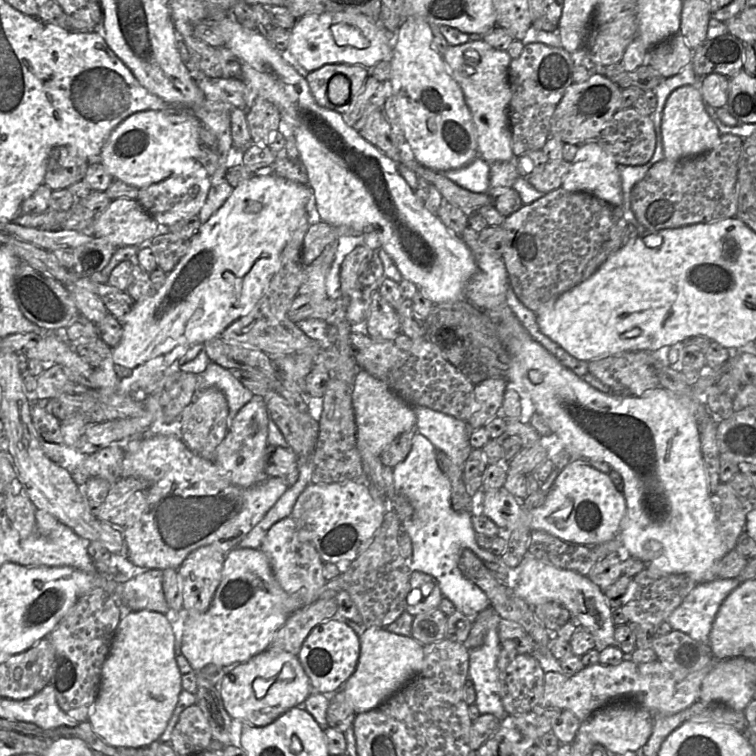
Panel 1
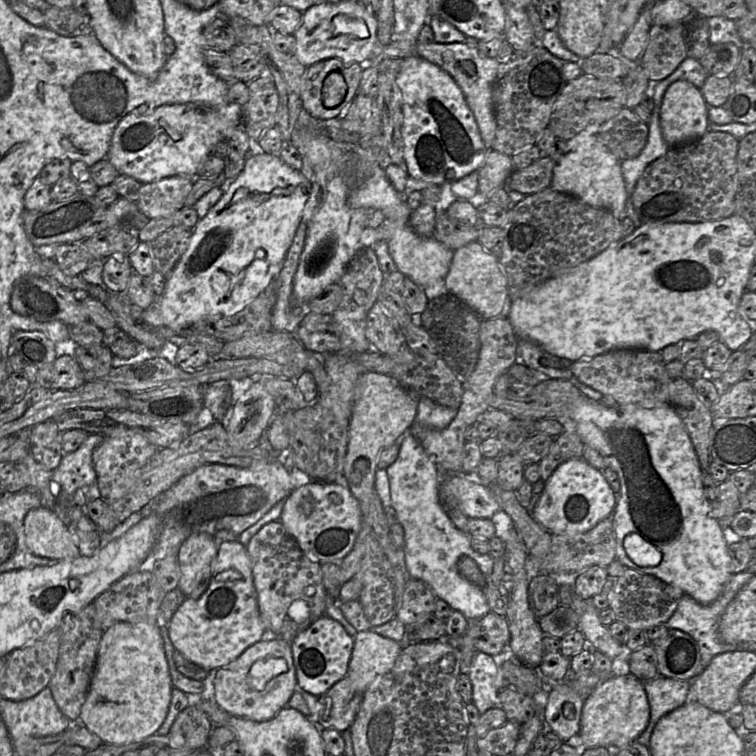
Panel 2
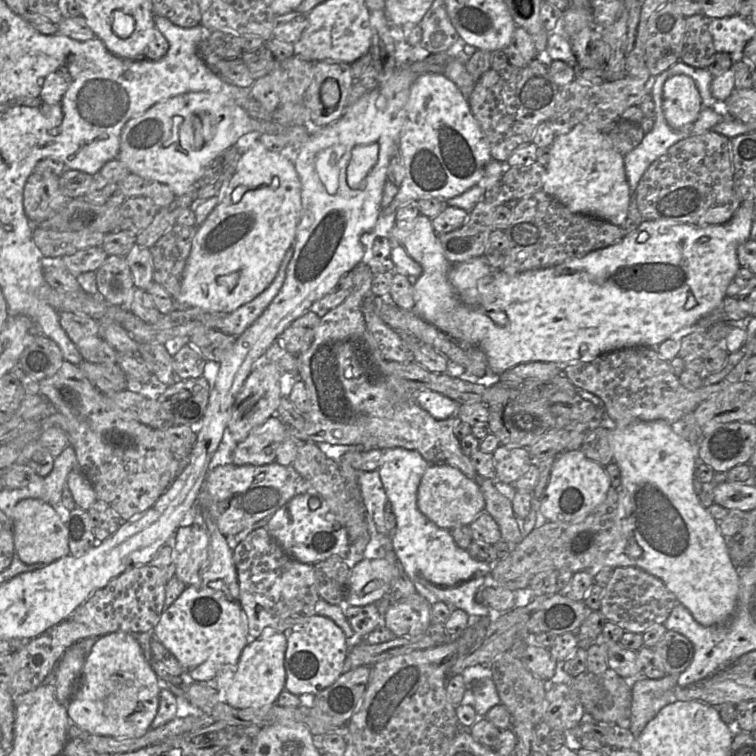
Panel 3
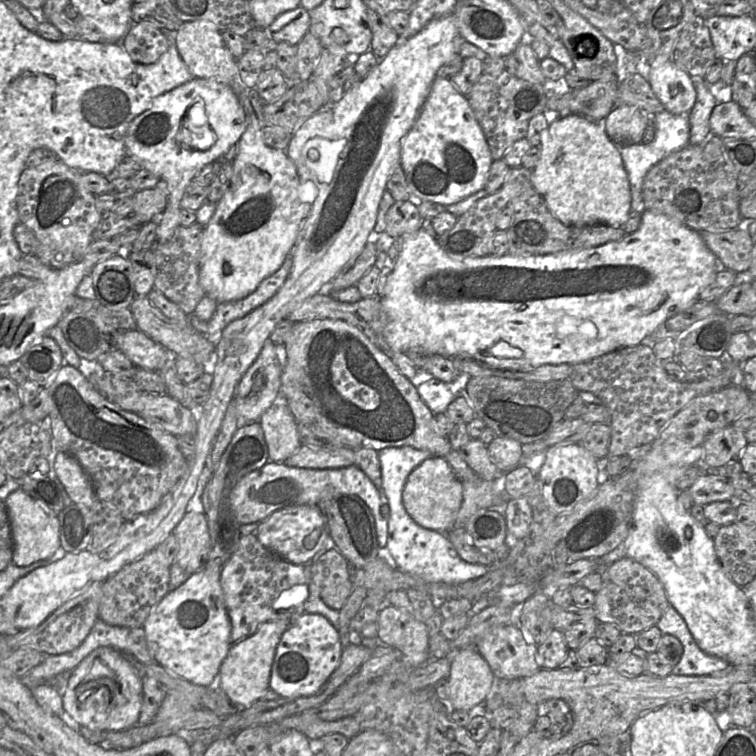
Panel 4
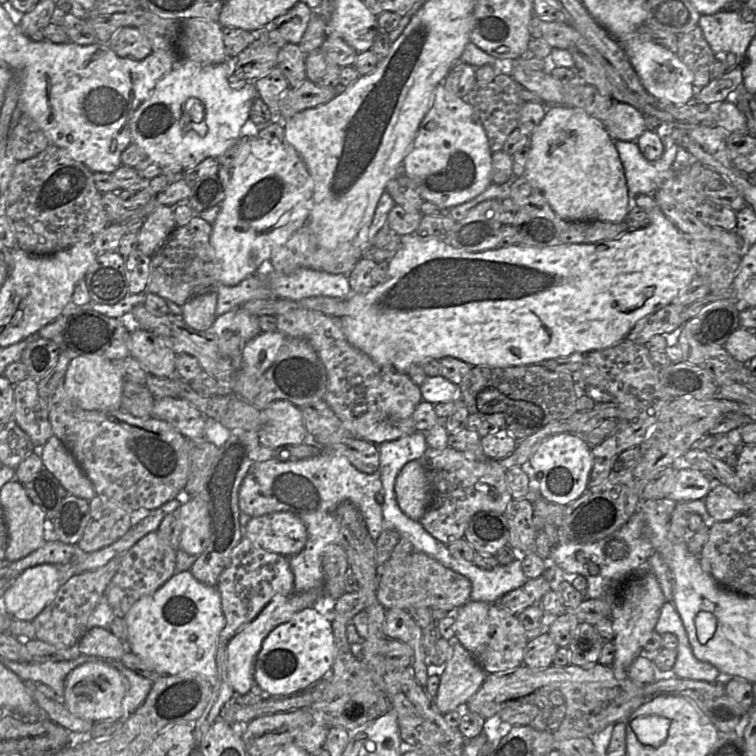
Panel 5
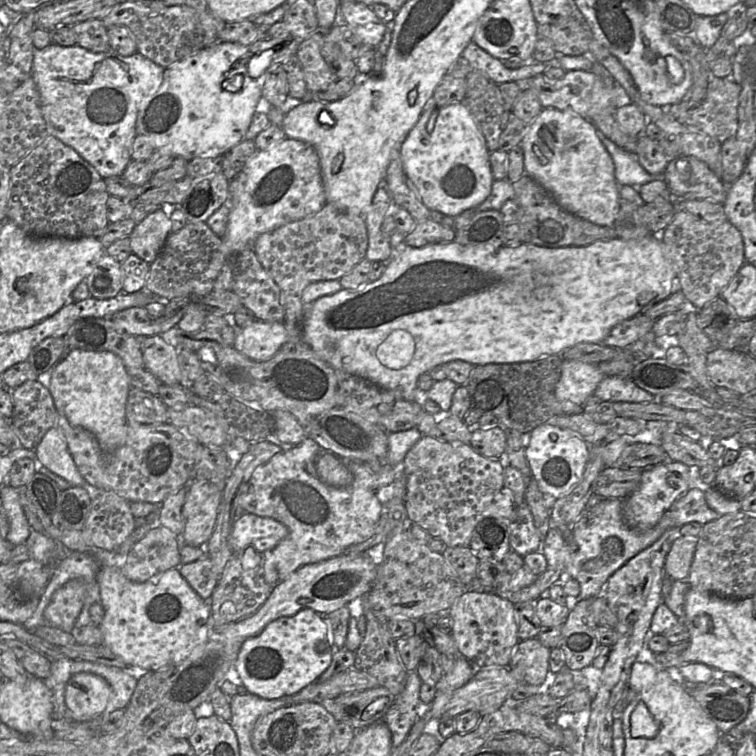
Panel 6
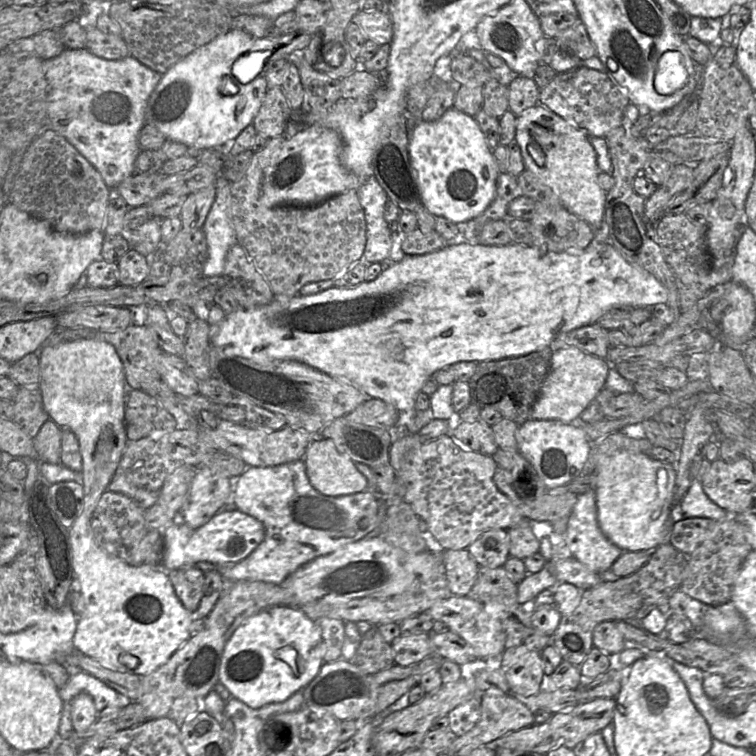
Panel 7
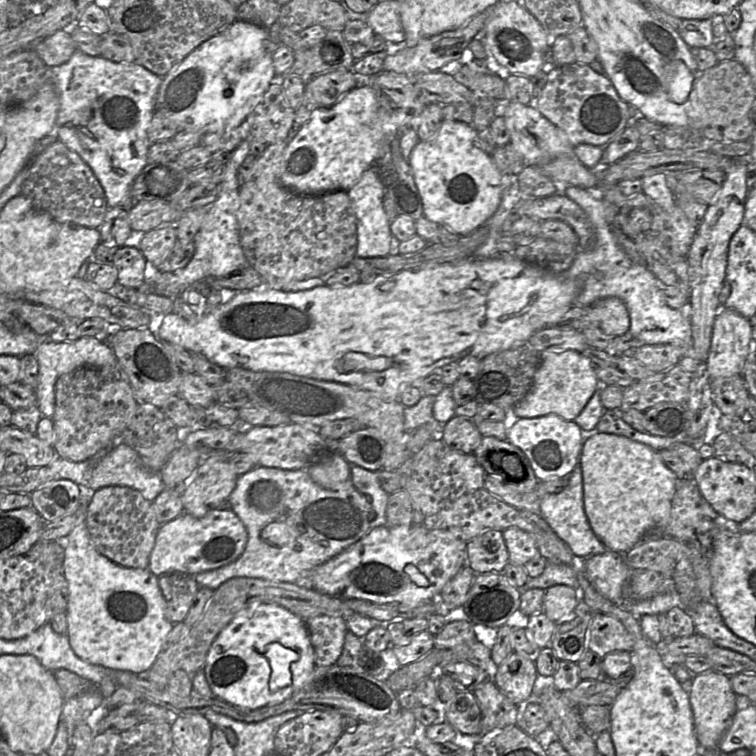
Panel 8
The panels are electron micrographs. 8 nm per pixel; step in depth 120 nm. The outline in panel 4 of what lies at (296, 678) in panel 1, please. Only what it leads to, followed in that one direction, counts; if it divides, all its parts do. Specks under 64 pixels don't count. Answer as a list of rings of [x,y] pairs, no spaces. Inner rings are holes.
[[[275,620],[261,624],[255,633],[239,642],[232,642],[227,657],[220,667],[220,689],[237,707],[250,707],[262,699],[270,688],[270,676],[277,645],[292,624]]]

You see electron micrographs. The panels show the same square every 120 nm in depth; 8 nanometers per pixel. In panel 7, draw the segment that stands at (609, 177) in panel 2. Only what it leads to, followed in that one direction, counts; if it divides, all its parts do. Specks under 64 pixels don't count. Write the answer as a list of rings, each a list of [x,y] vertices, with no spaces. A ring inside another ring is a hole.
[[[536,105],[517,116],[514,142],[520,148],[525,169],[550,187],[568,212],[594,230],[599,229],[604,219],[607,192],[597,182],[600,170],[587,132],[546,107]]]

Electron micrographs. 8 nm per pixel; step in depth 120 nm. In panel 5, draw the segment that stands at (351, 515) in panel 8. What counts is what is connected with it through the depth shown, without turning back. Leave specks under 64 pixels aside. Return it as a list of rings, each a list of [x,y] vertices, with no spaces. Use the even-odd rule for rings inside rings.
[[[323,449],[323,452],[308,459],[297,461],[271,459],[262,463],[255,463],[241,483],[238,504],[240,511],[251,517],[284,511],[291,512],[302,520],[307,529],[307,542],[300,553],[289,557],[289,564],[294,574],[294,590],[295,592],[306,592],[311,589],[321,589],[324,597],[326,597],[323,587],[322,558],[325,548],[330,544],[335,544],[339,534],[336,514],[338,505],[346,500],[357,505],[365,519],[372,539],[376,541],[384,530],[382,506],[376,501],[376,494],[381,492],[382,489],[383,485],[379,472],[374,474],[361,472],[346,457]]]

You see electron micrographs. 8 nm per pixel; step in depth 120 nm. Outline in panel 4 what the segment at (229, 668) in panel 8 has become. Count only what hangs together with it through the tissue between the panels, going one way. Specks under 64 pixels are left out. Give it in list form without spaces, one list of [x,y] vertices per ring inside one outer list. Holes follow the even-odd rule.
[[[305,613],[283,633],[277,645],[270,688],[282,697],[317,693],[338,667],[342,654],[339,630],[323,615]]]

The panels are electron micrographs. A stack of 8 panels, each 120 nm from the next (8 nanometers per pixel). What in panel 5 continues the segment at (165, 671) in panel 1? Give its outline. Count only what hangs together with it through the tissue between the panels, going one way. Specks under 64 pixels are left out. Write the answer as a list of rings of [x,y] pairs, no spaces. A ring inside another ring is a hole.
[[[89,660],[74,668],[67,676],[63,703],[74,715],[98,722],[103,720],[121,720],[122,702],[127,691],[124,676],[110,663],[112,660]]]

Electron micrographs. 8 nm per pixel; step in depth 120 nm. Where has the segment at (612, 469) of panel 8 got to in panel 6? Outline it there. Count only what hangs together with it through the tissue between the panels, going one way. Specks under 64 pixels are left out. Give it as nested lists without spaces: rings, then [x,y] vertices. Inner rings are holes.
[[[663,462],[654,465],[650,468],[629,468],[629,469],[644,469],[641,475],[641,481],[638,488],[630,494],[623,504],[623,516],[626,523],[638,529],[648,529],[657,524],[662,515],[673,502],[680,496],[689,491],[690,488],[690,467],[680,462]]]

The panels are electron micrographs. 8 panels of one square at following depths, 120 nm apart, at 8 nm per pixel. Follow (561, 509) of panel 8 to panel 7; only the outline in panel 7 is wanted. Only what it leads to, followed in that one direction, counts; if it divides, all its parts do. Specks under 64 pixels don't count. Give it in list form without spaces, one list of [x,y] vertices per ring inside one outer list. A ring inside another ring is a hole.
[[[594,491],[578,495],[568,521],[566,543],[575,559],[597,573],[609,571],[616,559],[623,553],[619,547],[604,535],[599,526],[597,519],[597,502]]]

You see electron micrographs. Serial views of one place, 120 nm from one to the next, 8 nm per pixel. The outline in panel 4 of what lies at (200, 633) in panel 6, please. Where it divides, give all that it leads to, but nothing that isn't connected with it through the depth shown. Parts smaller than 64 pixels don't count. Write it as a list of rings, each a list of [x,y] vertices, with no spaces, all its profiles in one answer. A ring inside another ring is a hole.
[[[215,562],[193,574],[181,586],[169,591],[157,604],[143,624],[148,646],[156,662],[186,680],[201,686],[209,686],[219,674],[220,667],[231,647],[231,621],[226,609],[221,586],[222,567]]]

